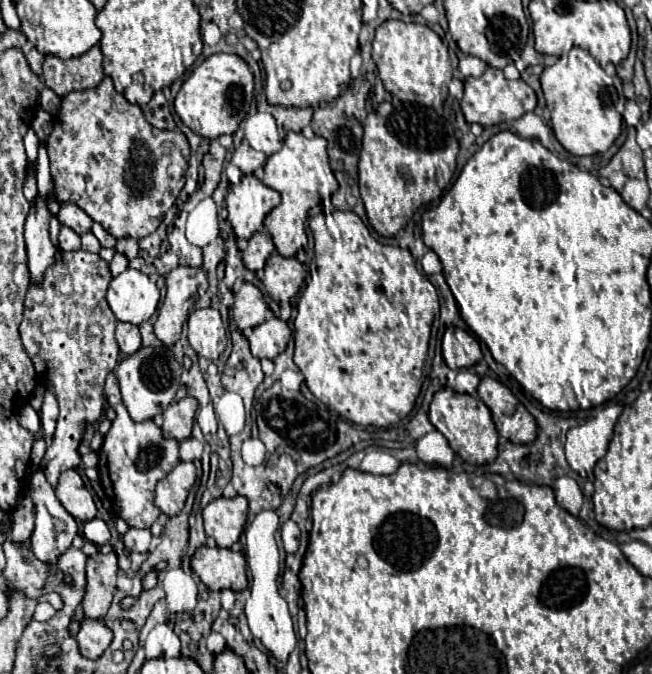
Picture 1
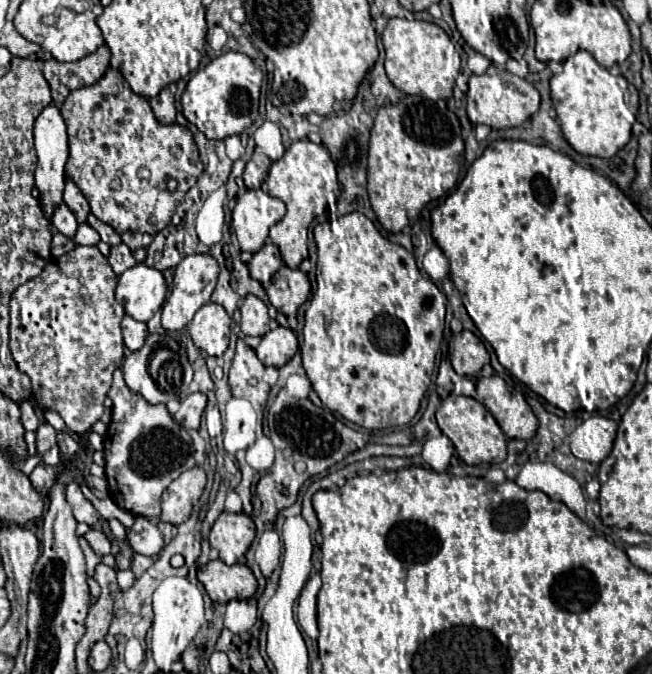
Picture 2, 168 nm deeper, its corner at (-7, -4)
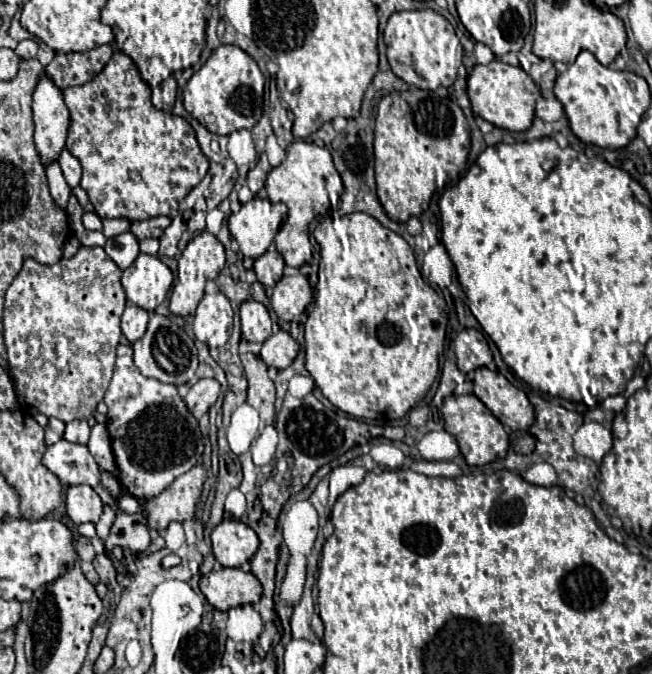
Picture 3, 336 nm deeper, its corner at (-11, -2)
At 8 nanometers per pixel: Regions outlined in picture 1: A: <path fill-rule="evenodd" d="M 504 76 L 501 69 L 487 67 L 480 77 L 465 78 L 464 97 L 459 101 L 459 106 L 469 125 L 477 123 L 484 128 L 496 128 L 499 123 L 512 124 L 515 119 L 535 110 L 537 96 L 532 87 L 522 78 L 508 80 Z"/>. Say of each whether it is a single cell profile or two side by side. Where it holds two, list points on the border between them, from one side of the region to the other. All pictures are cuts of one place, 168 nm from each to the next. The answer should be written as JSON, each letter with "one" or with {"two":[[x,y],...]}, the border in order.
{"A":"one"}

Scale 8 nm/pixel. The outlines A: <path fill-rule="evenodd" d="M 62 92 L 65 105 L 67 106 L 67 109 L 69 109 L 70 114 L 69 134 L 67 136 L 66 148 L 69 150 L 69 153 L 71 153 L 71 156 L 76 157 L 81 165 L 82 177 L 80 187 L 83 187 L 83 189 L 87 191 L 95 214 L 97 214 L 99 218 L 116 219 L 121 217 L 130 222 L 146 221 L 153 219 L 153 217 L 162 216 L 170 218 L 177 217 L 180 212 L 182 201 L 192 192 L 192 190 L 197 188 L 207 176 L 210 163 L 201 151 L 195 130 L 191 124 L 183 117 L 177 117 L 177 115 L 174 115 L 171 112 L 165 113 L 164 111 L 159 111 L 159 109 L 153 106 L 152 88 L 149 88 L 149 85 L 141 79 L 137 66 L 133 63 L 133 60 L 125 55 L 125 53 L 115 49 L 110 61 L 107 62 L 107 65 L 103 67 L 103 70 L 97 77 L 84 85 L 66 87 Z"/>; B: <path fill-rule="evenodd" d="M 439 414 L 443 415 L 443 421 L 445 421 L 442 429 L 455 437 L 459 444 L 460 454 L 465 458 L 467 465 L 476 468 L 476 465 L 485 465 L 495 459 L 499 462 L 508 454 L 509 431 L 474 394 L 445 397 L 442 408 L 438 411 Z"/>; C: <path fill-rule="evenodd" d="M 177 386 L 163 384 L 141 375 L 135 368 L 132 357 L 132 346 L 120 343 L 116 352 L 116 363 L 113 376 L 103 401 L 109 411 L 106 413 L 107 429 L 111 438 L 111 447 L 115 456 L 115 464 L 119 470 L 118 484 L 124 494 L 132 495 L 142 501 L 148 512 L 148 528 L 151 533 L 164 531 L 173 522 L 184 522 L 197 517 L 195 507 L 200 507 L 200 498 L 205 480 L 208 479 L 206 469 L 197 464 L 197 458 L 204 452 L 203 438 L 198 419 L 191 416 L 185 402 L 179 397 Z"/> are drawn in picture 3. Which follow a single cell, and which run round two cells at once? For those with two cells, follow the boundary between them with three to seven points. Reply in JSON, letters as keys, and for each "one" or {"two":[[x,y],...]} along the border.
{"A":"one","B":"one","C":{"two":[[197,465],[195,464],[184,473],[178,475],[156,496],[145,499],[142,502]]}}

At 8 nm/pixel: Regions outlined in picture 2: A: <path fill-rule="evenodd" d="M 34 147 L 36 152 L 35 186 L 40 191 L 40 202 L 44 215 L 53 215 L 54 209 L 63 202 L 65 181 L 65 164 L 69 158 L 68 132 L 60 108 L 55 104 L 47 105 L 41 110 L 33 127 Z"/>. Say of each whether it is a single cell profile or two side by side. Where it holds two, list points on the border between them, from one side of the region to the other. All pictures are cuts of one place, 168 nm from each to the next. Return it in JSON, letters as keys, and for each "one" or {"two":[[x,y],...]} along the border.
{"A":"one"}

